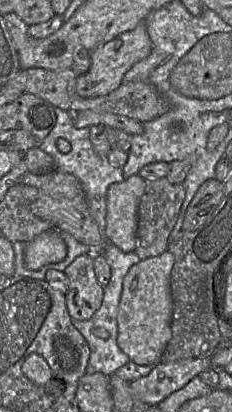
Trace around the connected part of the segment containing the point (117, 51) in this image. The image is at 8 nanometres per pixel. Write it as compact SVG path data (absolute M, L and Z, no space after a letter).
M144 22L139 23L133 30L98 46L90 51L89 70L76 79L76 92L84 98L100 97L111 93L124 82L125 74L134 64L149 56L151 49L151 40Z

